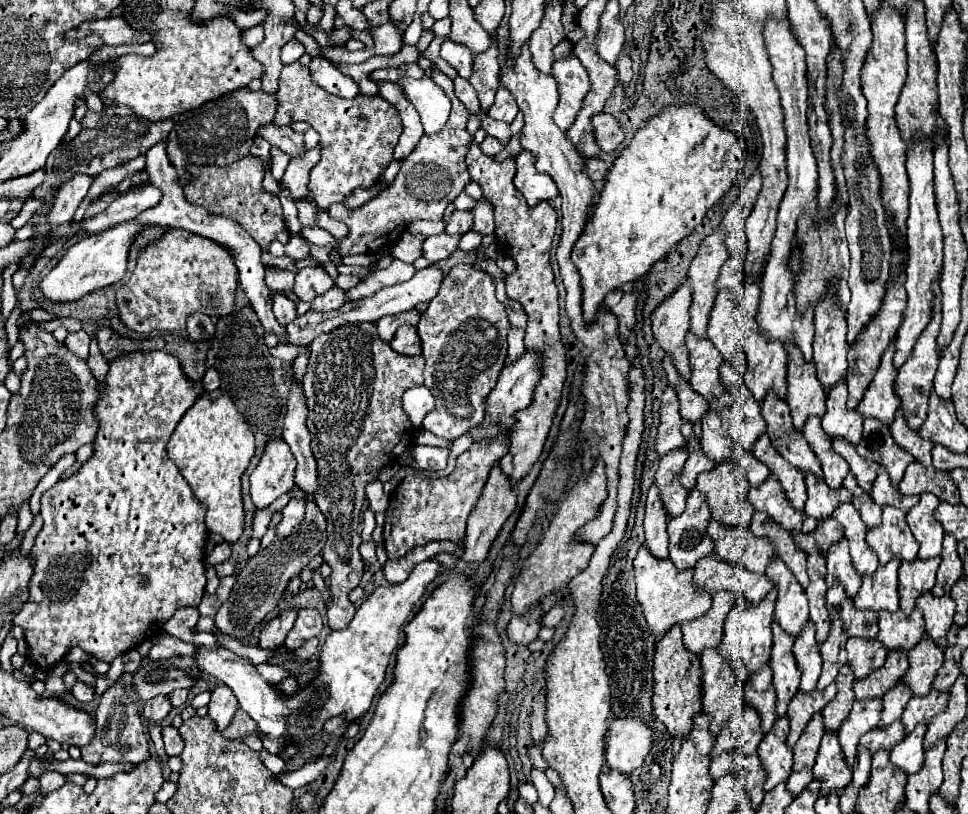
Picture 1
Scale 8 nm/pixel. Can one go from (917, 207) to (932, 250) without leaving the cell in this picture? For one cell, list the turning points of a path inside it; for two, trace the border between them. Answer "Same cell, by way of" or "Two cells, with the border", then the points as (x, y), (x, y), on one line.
Same cell, by way of (921, 254)

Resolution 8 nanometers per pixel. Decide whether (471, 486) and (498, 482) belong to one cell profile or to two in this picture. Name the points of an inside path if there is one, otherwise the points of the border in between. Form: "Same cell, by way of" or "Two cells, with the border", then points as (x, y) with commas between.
Two cells, with the border (463, 545), (466, 539), (466, 530), (468, 530), (469, 517), (477, 508), (483, 494), (483, 489), (487, 484), (489, 473), (497, 462)

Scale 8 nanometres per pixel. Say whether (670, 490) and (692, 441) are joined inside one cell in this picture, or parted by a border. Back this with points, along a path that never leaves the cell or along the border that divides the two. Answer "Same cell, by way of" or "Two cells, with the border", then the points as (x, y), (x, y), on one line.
Two cells, with the border (686, 446), (689, 452), (689, 458), (687, 459), (685, 466), (683, 467), (680, 480), (681, 483), (687, 489), (690, 490)

